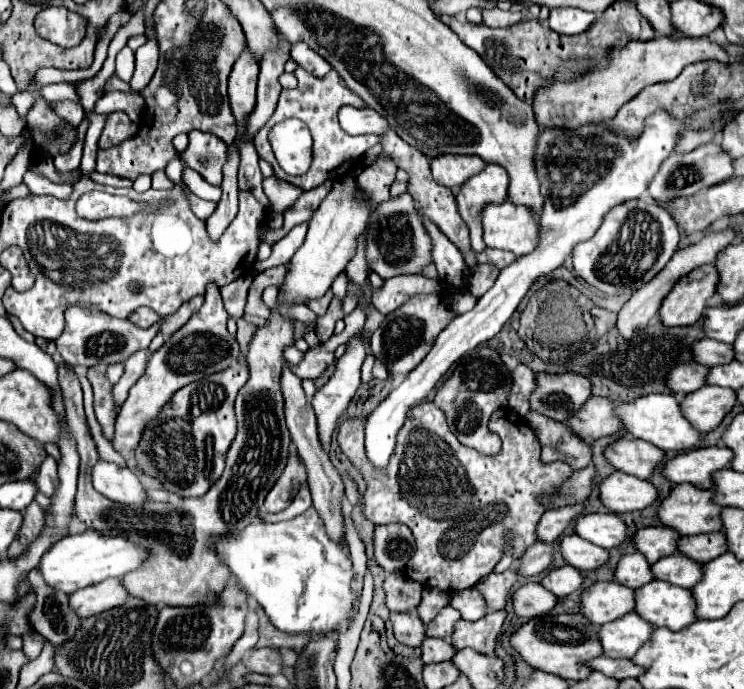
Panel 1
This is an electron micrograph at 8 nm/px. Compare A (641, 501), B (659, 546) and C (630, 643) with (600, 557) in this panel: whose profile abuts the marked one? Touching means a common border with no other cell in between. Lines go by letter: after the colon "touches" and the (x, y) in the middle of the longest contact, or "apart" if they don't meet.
A: apart
B: apart
C: apart

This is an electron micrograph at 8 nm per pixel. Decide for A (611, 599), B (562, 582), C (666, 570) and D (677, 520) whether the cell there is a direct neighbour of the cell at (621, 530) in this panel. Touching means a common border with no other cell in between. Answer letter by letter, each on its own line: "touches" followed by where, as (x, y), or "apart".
A: apart
B: apart
C: apart
D: apart

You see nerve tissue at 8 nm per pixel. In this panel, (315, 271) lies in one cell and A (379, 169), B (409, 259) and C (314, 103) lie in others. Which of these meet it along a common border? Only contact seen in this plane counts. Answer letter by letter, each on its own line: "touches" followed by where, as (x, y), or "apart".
A: touches (365, 200)
B: touches (368, 219)
C: touches (343, 176)

